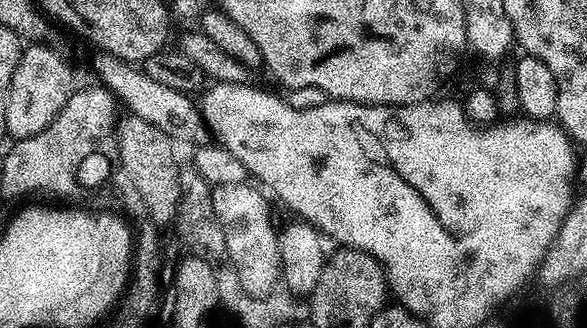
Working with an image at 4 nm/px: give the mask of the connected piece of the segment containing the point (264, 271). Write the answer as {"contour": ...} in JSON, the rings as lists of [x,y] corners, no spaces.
{"contour":[[[245,182],[238,186],[212,188],[210,192],[212,210],[225,234],[226,260],[238,272],[238,279],[242,282],[243,289],[252,296],[269,296],[277,291],[282,280],[280,275],[281,233],[278,228],[276,230],[276,224],[272,221],[272,208],[268,205],[269,197],[259,187],[251,188],[250,185],[251,183]]]}

